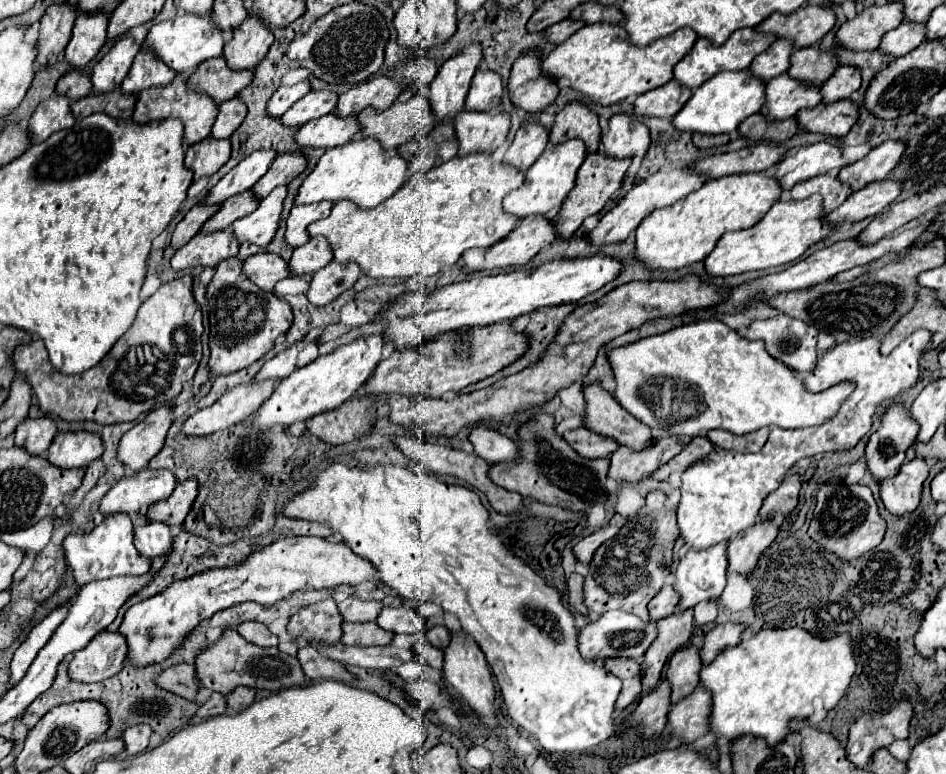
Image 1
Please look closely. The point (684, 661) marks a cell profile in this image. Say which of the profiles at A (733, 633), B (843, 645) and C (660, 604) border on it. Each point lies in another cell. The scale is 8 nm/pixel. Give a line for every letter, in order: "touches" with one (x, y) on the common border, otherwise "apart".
A: touches (699, 657)
B: touches (698, 675)
C: apart

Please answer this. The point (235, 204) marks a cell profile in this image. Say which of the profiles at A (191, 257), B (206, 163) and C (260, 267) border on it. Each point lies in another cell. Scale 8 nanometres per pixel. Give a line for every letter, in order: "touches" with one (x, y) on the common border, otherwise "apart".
A: touches (214, 231)
B: apart
C: apart

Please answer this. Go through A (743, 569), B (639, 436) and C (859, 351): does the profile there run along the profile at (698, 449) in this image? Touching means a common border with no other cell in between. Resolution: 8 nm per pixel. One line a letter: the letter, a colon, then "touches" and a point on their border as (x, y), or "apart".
A: apart
B: apart
C: touches (698, 461)

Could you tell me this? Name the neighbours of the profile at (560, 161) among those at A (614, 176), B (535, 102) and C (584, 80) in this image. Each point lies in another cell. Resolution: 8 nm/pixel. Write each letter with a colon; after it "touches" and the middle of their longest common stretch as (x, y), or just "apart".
A: touches (575, 180)
B: apart
C: apart

